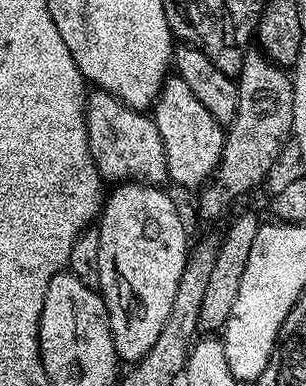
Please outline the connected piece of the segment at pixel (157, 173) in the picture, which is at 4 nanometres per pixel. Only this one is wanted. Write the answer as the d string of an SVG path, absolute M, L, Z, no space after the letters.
M94 88L87 97L85 126L91 159L97 164L97 171L106 182L126 181L161 187L169 181L163 139L152 116L123 104L118 97L112 97L104 89Z

